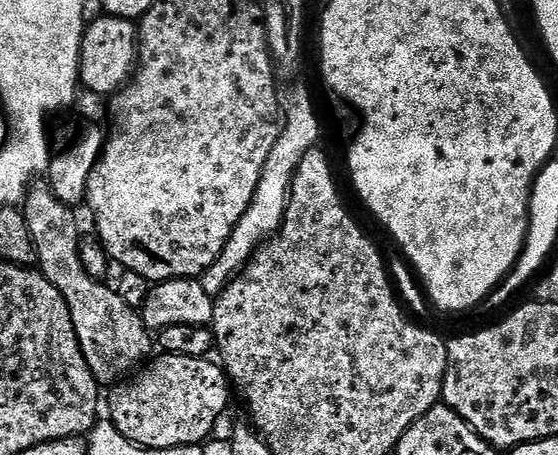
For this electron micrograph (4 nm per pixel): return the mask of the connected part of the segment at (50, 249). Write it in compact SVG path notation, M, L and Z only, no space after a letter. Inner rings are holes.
M35 185L25 195L24 213L28 232L34 241L37 269L58 289L60 296L68 304L68 312L72 316L72 324L76 328L76 336L80 340L80 348L84 352L84 360L88 360L88 368L99 384L114 384L125 379L131 372L137 371L151 357L151 331L142 322L142 315L137 309L130 307L121 299L117 289L106 282L98 282L88 272L84 272L84 264L80 260L80 237L78 226L74 223L75 211L62 203L50 190L49 185Z

